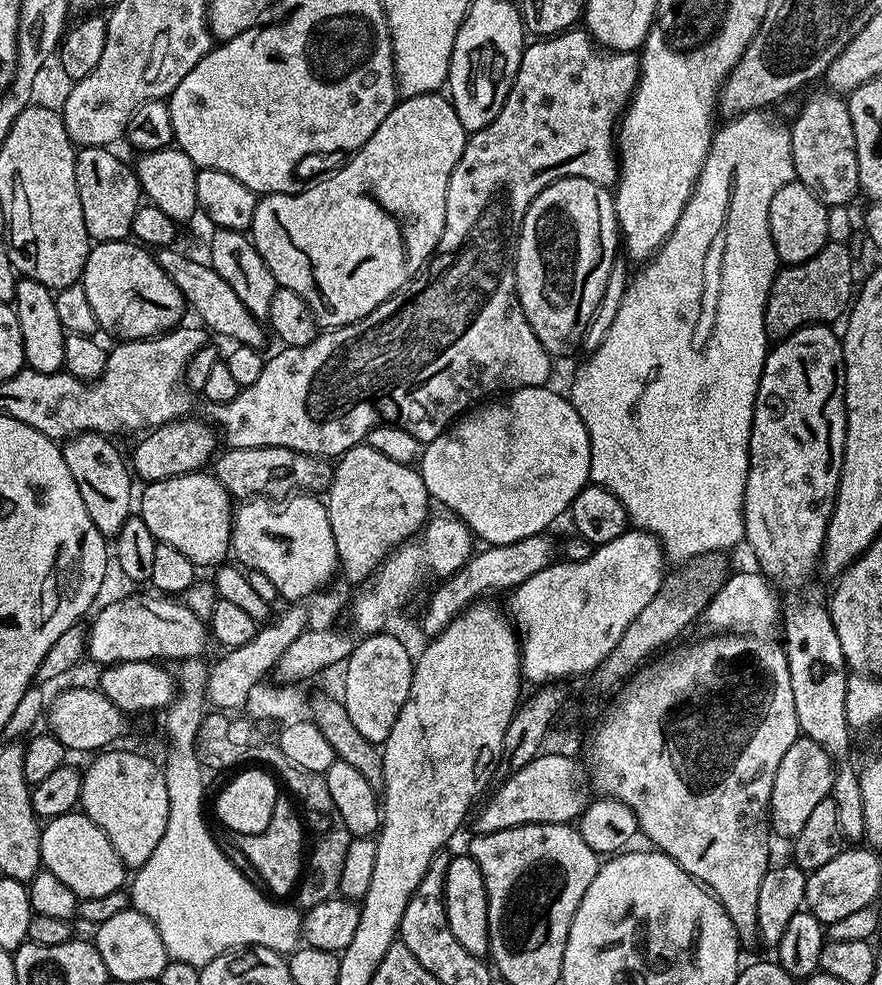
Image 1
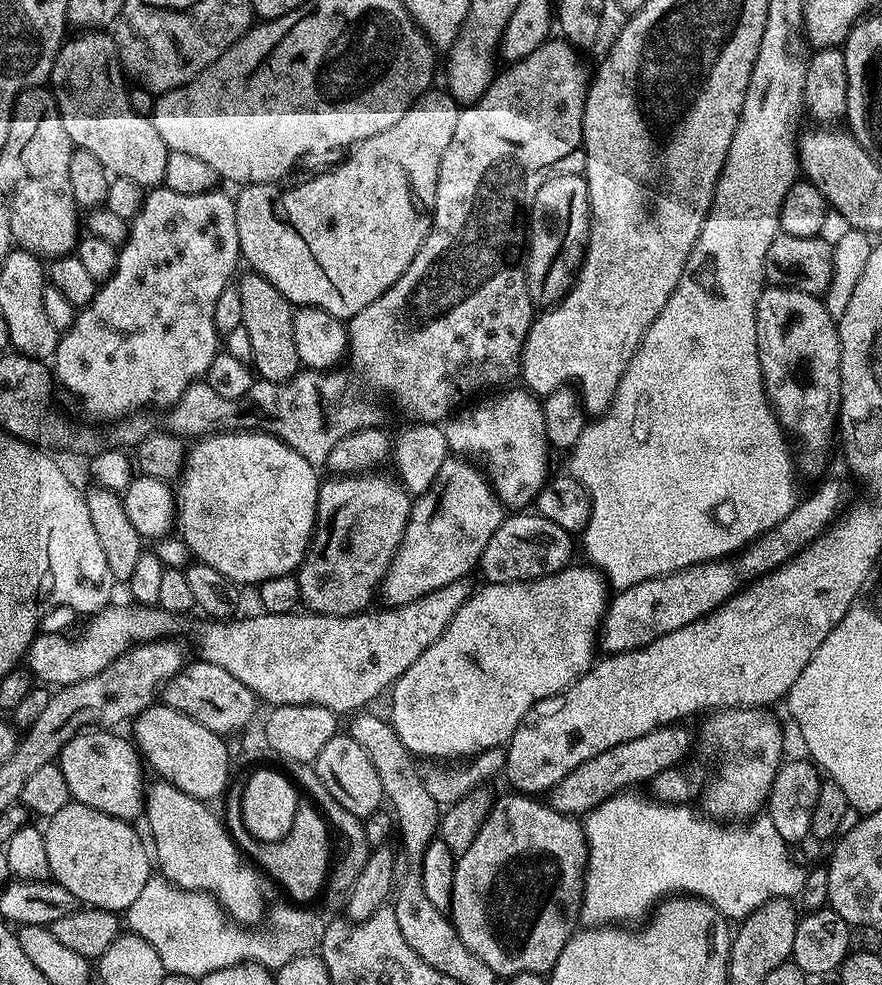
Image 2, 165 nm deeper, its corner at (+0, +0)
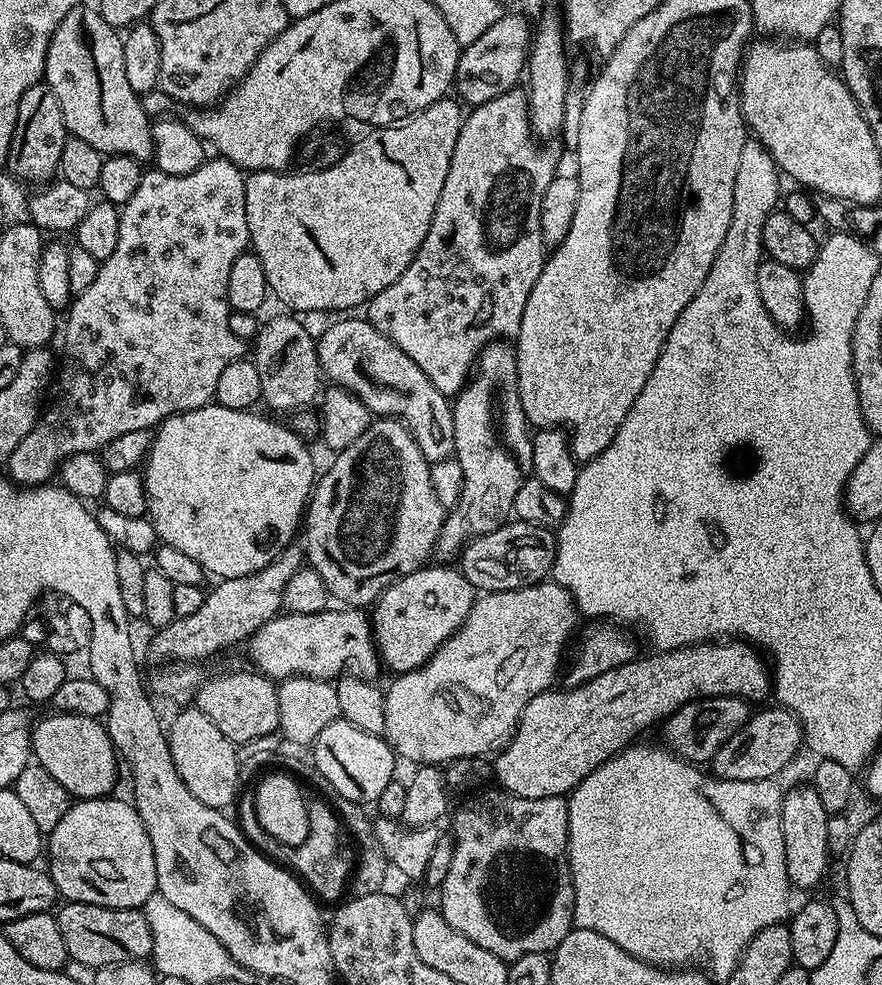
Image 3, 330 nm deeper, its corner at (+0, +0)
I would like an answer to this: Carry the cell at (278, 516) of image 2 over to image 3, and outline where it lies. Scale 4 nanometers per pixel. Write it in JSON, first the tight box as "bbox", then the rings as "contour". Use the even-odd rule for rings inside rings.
{"bbox":[142,403,318,580],"contour":[[[218,403],[207,404],[204,408],[190,410],[189,412],[179,412],[173,416],[167,416],[163,422],[155,429],[152,437],[152,448],[142,465],[142,475],[144,478],[144,490],[146,492],[146,502],[148,511],[146,513],[149,520],[156,528],[156,535],[160,544],[174,546],[174,550],[182,550],[182,554],[190,554],[198,566],[204,568],[205,573],[216,575],[220,580],[230,578],[242,578],[262,570],[274,558],[278,558],[280,551],[289,547],[293,543],[292,535],[297,535],[302,524],[302,517],[308,507],[308,501],[312,494],[312,489],[318,479],[318,468],[312,461],[312,456],[308,453],[305,442],[289,425],[279,424],[276,420],[267,420],[264,416],[259,416],[259,411],[230,410],[226,406]]]}

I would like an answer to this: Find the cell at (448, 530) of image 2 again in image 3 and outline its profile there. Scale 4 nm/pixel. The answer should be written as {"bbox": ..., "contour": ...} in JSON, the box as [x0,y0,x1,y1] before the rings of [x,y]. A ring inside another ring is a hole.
{"bbox":[434,342,532,562],"contour":[[[493,342],[488,344],[479,356],[476,358],[474,371],[469,375],[467,384],[464,389],[458,393],[452,404],[452,417],[454,418],[454,446],[456,451],[454,459],[462,466],[462,478],[464,479],[464,490],[460,495],[460,500],[456,503],[455,508],[451,509],[445,515],[444,525],[436,539],[436,547],[434,549],[435,555],[441,556],[441,561],[452,562],[459,557],[463,552],[465,544],[472,539],[473,536],[481,536],[482,534],[490,534],[494,530],[498,530],[503,524],[507,524],[512,516],[512,507],[514,506],[514,494],[518,494],[518,490],[523,486],[525,480],[529,479],[532,471],[532,437],[530,435],[530,425],[526,414],[522,410],[522,398],[518,390],[518,366],[516,365],[516,349],[511,343],[508,342]]]}

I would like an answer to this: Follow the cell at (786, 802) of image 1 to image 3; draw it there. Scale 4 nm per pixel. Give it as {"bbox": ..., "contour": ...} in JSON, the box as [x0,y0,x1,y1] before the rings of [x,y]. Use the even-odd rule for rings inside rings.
{"bbox":[780,788,829,888],"contour":[[[792,788],[783,793],[780,801],[780,829],[786,850],[786,874],[789,885],[796,888],[812,888],[828,872],[828,843],[826,842],[826,822],[829,812],[822,810],[815,788]]]}

